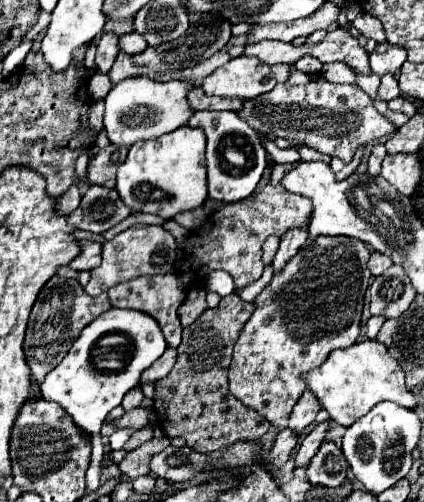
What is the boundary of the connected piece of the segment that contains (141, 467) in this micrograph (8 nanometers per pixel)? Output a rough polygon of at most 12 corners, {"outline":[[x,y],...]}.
{"outline":[[152,438],[118,464],[128,480],[150,474],[150,456],[170,446],[170,438]]}

